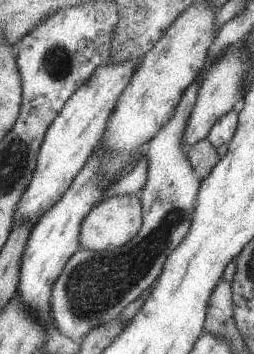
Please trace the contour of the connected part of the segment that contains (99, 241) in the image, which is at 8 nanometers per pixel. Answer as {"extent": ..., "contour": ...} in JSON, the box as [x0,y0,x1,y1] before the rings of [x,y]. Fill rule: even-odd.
{"extent":[80,191,143,251],"contour":[[[137,191],[137,193],[130,195],[111,197],[105,199],[103,203],[100,202],[97,207],[93,207],[81,223],[80,248],[89,251],[105,251],[121,247],[133,239],[141,228],[143,218],[140,193],[140,191]]]}

